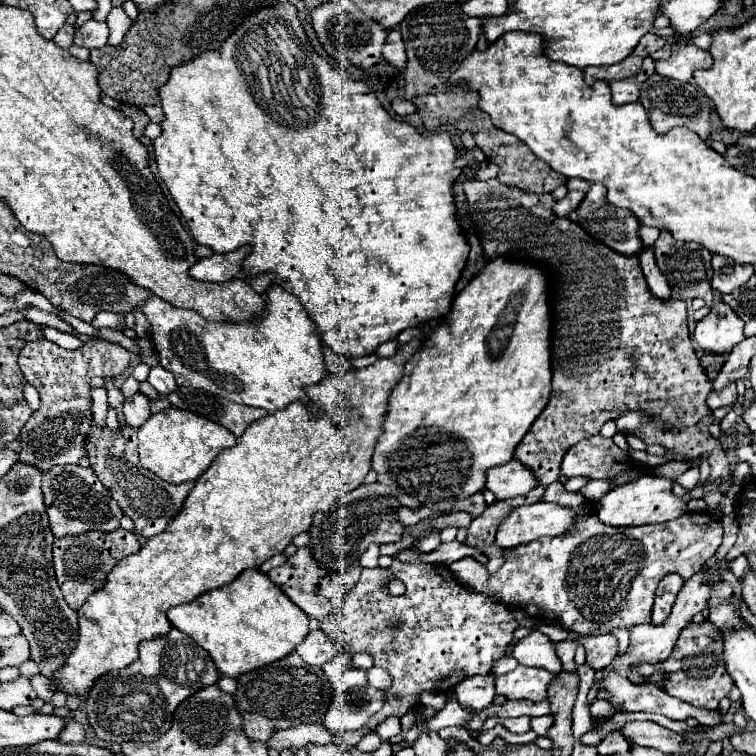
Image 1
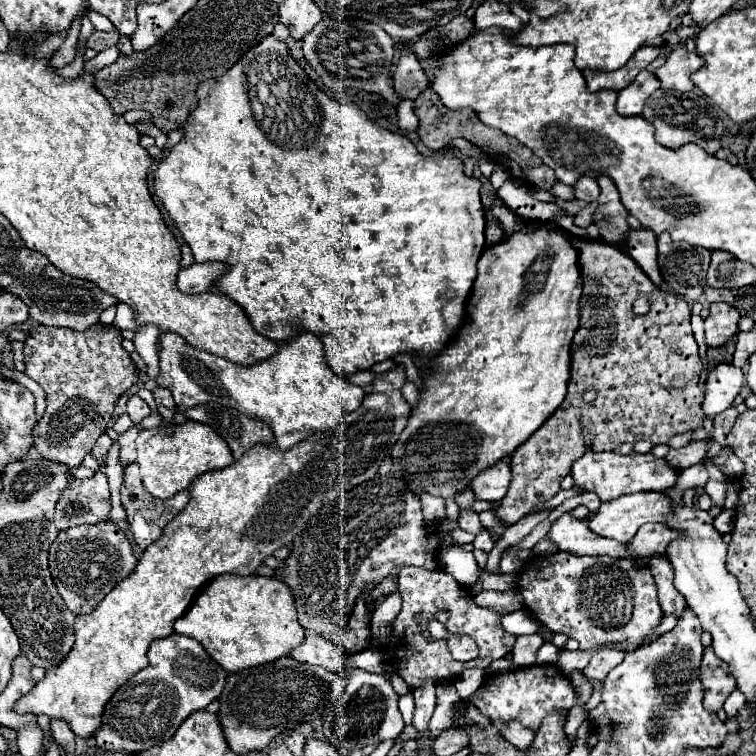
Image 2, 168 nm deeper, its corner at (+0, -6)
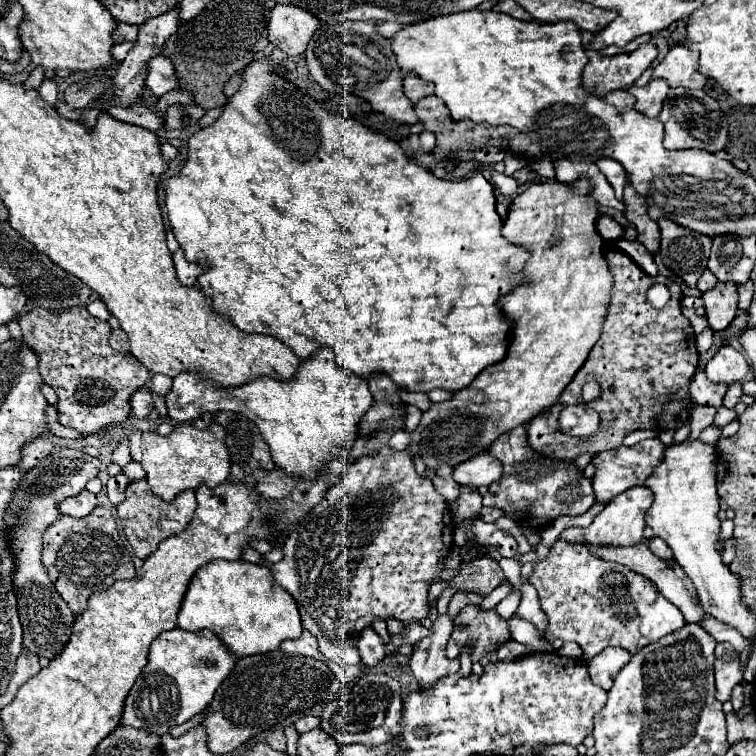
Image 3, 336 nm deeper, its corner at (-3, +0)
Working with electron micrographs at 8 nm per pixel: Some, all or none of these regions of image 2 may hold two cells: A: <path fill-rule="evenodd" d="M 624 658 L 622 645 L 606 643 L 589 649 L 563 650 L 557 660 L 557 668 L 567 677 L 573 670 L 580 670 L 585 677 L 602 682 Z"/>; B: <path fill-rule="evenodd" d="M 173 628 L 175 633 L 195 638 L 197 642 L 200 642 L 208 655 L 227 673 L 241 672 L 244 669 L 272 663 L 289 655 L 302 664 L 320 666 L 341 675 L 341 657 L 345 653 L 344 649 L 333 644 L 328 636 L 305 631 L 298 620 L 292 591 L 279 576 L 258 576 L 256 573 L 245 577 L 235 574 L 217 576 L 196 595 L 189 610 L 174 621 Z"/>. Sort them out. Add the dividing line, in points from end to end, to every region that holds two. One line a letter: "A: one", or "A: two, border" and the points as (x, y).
A: two, border (623, 650), (614, 648), (600, 649), (589, 659), (583, 670)
B: two, border (306, 632), (301, 643), (289, 654)

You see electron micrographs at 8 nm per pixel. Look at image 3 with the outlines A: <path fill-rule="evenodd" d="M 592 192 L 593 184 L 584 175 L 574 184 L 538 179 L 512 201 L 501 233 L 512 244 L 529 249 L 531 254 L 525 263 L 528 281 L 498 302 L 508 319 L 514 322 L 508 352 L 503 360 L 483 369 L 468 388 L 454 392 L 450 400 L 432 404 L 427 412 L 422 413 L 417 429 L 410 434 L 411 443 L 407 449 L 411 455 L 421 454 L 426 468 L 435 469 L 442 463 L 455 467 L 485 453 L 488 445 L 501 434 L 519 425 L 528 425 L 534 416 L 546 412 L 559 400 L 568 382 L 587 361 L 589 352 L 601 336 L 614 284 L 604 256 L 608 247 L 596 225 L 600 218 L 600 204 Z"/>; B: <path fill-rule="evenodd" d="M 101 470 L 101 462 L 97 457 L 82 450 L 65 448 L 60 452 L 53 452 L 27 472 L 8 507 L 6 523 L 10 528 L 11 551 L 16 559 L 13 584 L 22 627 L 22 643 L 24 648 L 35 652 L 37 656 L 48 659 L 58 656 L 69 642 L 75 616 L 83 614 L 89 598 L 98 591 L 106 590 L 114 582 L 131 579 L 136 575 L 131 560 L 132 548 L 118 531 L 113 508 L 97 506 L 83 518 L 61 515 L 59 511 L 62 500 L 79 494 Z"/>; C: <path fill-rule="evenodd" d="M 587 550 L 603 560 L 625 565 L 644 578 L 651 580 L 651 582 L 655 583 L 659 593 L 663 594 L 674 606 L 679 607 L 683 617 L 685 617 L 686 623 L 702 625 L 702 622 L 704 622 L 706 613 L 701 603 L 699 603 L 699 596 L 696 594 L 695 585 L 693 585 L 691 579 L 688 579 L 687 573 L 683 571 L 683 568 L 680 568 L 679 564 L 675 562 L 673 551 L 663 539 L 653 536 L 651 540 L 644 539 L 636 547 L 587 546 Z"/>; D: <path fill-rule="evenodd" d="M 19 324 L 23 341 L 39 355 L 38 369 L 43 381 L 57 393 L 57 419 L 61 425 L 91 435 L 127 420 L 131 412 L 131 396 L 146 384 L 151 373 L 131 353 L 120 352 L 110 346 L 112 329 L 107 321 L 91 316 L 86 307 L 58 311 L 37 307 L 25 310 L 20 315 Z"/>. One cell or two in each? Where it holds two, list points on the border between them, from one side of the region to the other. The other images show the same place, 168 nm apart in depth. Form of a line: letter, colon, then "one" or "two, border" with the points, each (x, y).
A: one
B: two, border (60, 515), (42, 533), (40, 562), (51, 585), (63, 603), (75, 615)
C: two, border (649, 540), (647, 546), (657, 556), (663, 559), (673, 559)
D: one

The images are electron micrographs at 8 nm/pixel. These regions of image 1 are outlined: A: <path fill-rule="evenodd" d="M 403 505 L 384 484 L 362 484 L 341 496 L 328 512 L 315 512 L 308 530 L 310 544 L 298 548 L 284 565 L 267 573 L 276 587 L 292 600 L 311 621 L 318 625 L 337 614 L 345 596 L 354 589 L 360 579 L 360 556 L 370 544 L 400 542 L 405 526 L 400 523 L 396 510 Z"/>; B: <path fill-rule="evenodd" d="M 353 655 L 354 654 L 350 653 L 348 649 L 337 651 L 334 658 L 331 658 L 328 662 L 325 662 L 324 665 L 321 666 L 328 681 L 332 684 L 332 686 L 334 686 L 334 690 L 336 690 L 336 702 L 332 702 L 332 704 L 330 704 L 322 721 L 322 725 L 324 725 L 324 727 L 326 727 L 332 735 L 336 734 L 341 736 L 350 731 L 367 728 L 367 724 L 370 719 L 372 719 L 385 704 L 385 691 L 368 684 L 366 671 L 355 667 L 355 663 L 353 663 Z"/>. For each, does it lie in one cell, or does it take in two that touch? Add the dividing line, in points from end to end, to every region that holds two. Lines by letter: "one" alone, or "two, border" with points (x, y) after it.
A: two, border (307, 547), (316, 563), (328, 571), (343, 572), (348, 567), (357, 565)
B: one

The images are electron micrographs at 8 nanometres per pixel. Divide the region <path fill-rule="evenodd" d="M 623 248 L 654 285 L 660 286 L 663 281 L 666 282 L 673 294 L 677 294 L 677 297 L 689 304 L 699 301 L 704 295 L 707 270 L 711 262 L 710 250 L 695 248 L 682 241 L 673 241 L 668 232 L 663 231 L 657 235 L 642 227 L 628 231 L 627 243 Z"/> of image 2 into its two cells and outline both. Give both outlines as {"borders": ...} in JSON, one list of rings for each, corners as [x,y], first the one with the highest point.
{"borders":[[[[640,227],[628,231],[627,243],[623,246],[630,254],[631,259],[636,261],[640,269],[646,273],[650,281],[656,286],[663,282],[657,261],[657,234],[652,230]]],[[[668,232],[657,235],[657,261],[662,279],[677,297],[692,304],[704,295],[707,286],[707,270],[711,262],[710,250],[695,248],[682,241],[673,241]]]]}

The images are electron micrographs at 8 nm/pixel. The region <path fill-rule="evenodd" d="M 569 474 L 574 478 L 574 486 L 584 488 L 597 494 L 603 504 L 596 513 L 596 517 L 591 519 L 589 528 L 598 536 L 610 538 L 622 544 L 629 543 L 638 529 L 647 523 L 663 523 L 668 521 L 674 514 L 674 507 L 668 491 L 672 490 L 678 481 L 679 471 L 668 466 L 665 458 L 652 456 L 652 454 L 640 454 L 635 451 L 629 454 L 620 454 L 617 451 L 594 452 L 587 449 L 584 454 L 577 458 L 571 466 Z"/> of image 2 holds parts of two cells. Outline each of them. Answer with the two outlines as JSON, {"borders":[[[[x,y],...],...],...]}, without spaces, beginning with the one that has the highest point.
{"borders":[[[[587,449],[571,466],[569,474],[574,478],[574,486],[597,494],[602,502],[609,502],[620,496],[635,492],[665,492],[672,490],[678,481],[679,471],[668,466],[665,458],[640,454],[635,451],[620,454],[617,451],[594,452]]],[[[655,491],[635,492],[604,502],[597,511],[596,517],[591,519],[589,528],[598,536],[610,538],[612,541],[626,545],[634,538],[642,525],[666,522],[668,518],[672,517],[674,510],[668,493]]]]}

